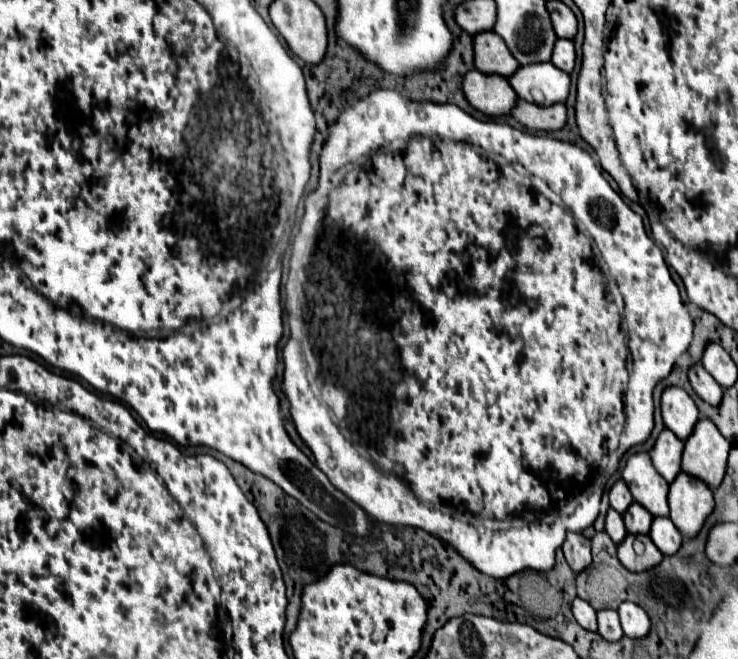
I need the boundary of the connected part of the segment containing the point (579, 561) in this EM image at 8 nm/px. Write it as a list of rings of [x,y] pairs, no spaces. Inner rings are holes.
[[[568,532],[564,544],[562,544],[566,562],[570,564],[570,568],[578,574],[584,568],[588,568],[592,564],[592,556],[590,556],[590,540],[584,538],[578,532]]]

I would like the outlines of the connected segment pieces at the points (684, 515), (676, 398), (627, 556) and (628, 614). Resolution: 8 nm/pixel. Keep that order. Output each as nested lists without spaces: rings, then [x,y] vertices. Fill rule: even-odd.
[[[684,472],[669,485],[669,518],[678,526],[684,538],[696,536],[710,512],[714,510],[712,490],[698,478]]]
[[[670,386],[662,394],[662,418],[670,432],[674,432],[680,440],[686,440],[698,422],[698,408],[688,392]]]
[[[628,534],[624,538],[624,542],[618,544],[618,560],[626,570],[642,572],[642,570],[650,570],[650,568],[658,566],[662,560],[662,552],[654,546],[650,536]],[[636,544],[640,544],[642,550],[638,550]]]
[[[622,602],[620,608],[618,608],[618,614],[620,614],[620,624],[622,624],[622,630],[624,630],[624,636],[634,638],[634,640],[648,636],[650,618],[642,608],[638,608],[638,604]]]

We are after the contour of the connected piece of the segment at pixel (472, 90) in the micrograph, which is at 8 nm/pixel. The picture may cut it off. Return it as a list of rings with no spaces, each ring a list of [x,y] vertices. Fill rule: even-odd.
[[[478,70],[466,72],[462,80],[462,92],[470,106],[488,116],[510,114],[518,98],[506,78],[496,74],[482,74]]]

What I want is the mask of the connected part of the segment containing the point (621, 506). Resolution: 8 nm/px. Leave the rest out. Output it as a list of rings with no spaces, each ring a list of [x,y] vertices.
[[[618,480],[612,490],[610,490],[610,506],[618,512],[618,514],[624,514],[626,508],[632,504],[632,494],[628,490],[628,486],[624,484],[624,480]]]

